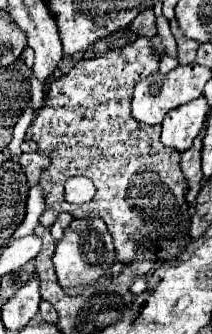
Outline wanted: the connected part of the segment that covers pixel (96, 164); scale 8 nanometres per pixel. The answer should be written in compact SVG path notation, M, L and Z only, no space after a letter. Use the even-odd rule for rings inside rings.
M137 38L133 44L109 50L107 54L95 58L83 58L71 68L71 72L51 82L49 92L45 96L45 104L37 110L31 124L31 138L37 142L39 152L51 156L51 166L39 180L41 188L45 190L47 202L47 210L41 216L41 224L51 226L61 212L69 212L73 218L101 218L113 236L117 260L121 260L123 264L129 264L141 250L141 246L147 244L147 240L151 240L153 248L157 248L157 264L177 258L191 242L191 208L187 204L189 184L185 182L185 176L179 168L181 154L161 144L161 126L141 124L131 114L133 86L139 80L157 74L157 70L159 56L151 48L151 42L147 38ZM71 176L87 176L93 180L97 188L93 202L77 206L65 200L63 186Z

